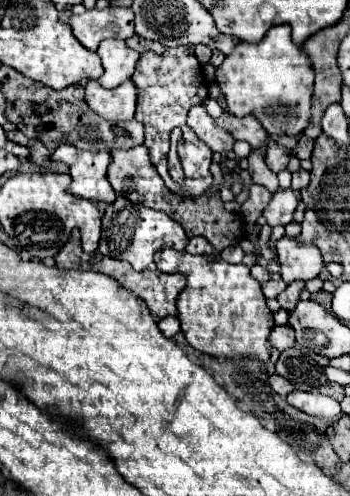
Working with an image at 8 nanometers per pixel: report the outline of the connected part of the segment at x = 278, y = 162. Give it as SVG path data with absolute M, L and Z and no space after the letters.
M268 143L268 153L266 153L266 163L274 173L280 173L288 167L290 161L290 149L282 147L278 143Z

